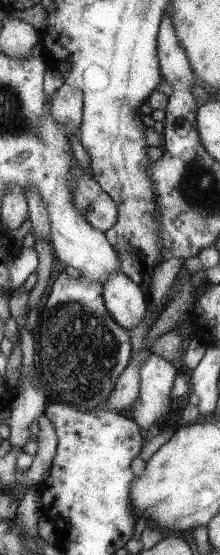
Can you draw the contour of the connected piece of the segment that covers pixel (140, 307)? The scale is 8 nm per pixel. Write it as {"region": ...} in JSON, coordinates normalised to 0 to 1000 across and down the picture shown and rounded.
{"region":[[[545,485],[495,494],[464,514],[477,566],[600,596],[677,560],[673,532]]]}

